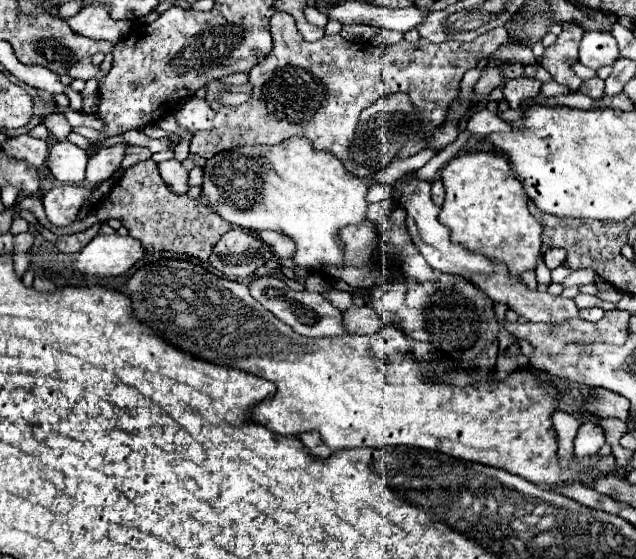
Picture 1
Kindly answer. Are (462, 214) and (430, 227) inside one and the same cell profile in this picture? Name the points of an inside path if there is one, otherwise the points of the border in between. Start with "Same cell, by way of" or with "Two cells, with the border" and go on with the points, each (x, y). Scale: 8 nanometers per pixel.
Two cells, with the border (441, 207), (438, 220), (446, 228), (450, 229), (450, 240), (453, 243), (461, 244), (472, 252), (484, 254), (486, 258), (493, 260)

